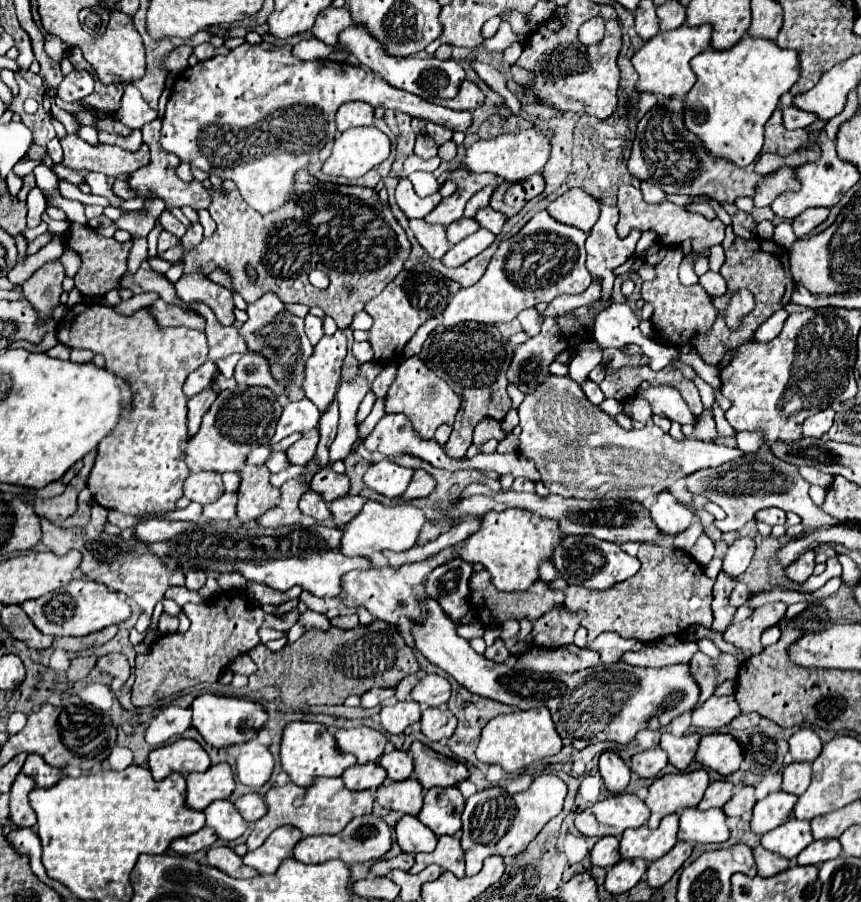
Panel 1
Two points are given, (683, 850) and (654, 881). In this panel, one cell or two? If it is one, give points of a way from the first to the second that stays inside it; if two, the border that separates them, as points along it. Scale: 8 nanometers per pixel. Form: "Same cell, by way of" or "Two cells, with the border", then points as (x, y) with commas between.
Same cell, by way of (670, 863)

